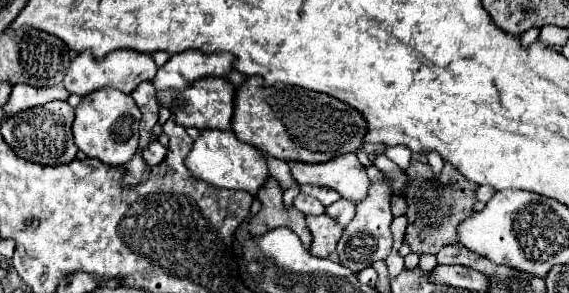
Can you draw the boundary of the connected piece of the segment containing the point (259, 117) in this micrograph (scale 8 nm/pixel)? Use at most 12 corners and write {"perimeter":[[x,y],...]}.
{"perimeter":[[303,87],[237,89],[237,139],[287,163],[357,151],[367,121]]}

